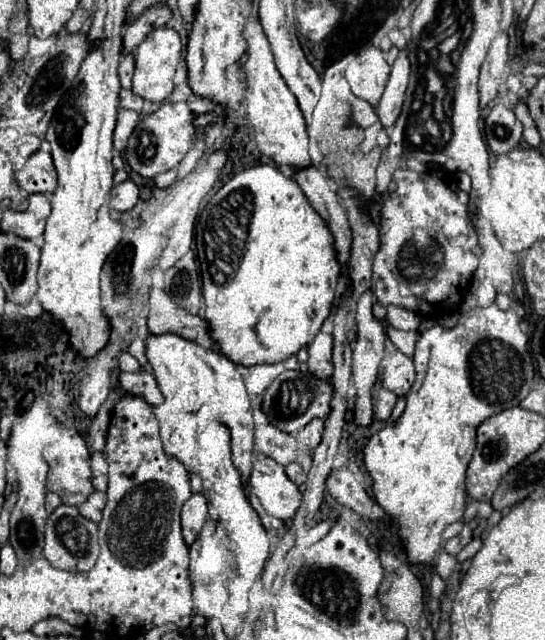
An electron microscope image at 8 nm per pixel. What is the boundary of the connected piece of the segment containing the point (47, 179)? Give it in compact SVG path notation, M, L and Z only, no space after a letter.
M38 150L36 154L32 154L26 160L24 168L16 174L16 180L18 180L18 186L28 194L54 192L58 180L56 180L56 170L50 154L44 150Z

